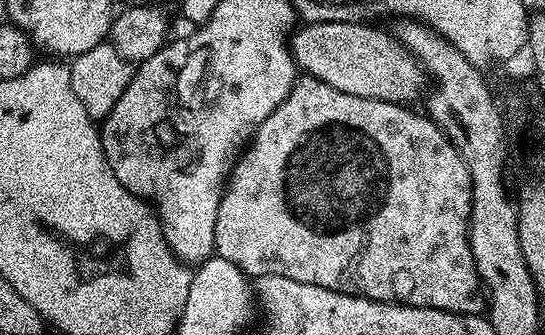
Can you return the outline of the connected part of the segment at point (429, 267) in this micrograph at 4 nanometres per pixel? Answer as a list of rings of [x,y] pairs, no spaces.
[[[302,74],[293,82],[291,93],[281,102],[279,109],[275,109],[271,117],[267,117],[267,121],[259,125],[230,171],[219,201],[219,217],[215,217],[213,250],[216,258],[231,261],[231,265],[238,267],[247,277],[291,277],[291,281],[303,281],[303,285],[319,285],[323,289],[344,295],[362,295],[364,299],[402,303],[404,307],[430,307],[456,315],[481,315],[487,307],[487,295],[469,244],[469,218],[472,212],[471,173],[453,140],[428,114],[416,115],[413,109],[405,105],[351,97],[351,93],[339,93],[339,89],[331,89],[331,85]]]

